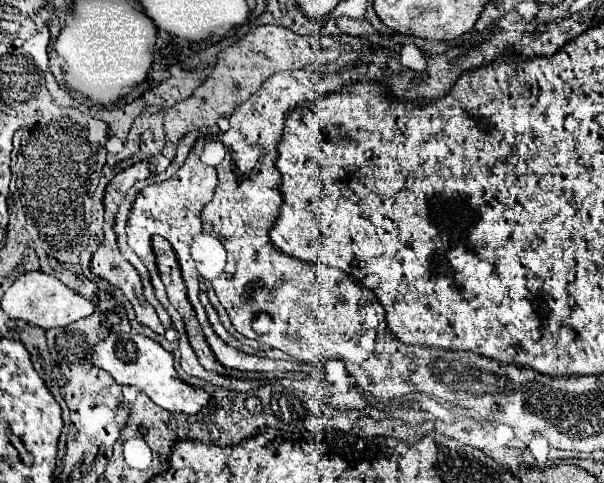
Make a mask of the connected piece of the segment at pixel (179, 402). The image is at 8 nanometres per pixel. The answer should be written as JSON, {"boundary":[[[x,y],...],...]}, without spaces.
{"boundary":[[[112,333],[104,341],[94,347],[92,363],[104,371],[108,371],[116,383],[120,385],[134,385],[144,391],[158,407],[174,411],[174,413],[198,413],[202,407],[208,405],[212,395],[202,389],[196,389],[176,377],[174,369],[174,355],[166,351],[160,343],[148,339],[146,335],[138,333]]]}

